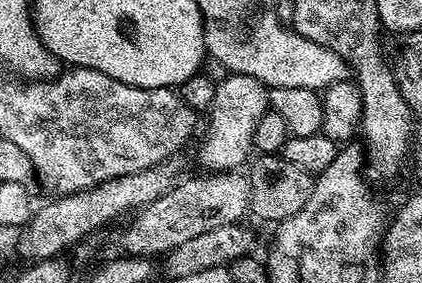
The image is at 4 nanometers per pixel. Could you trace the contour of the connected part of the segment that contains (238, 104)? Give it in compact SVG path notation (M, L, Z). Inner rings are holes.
M230 73L225 77L216 85L213 104L207 114L207 138L199 150L201 168L212 173L236 171L244 161L245 164L250 159L249 154L252 155L254 149L254 129L270 107L270 95L263 83L244 74Z

